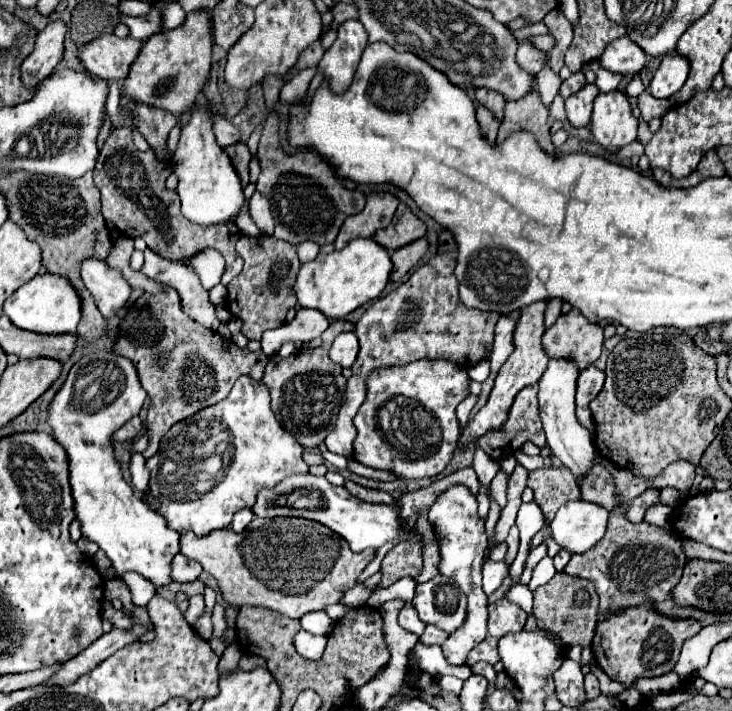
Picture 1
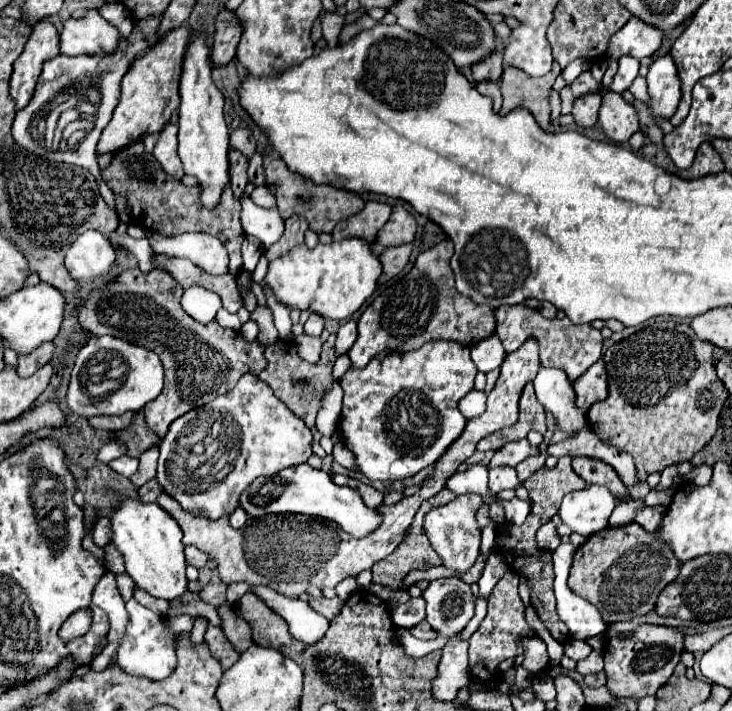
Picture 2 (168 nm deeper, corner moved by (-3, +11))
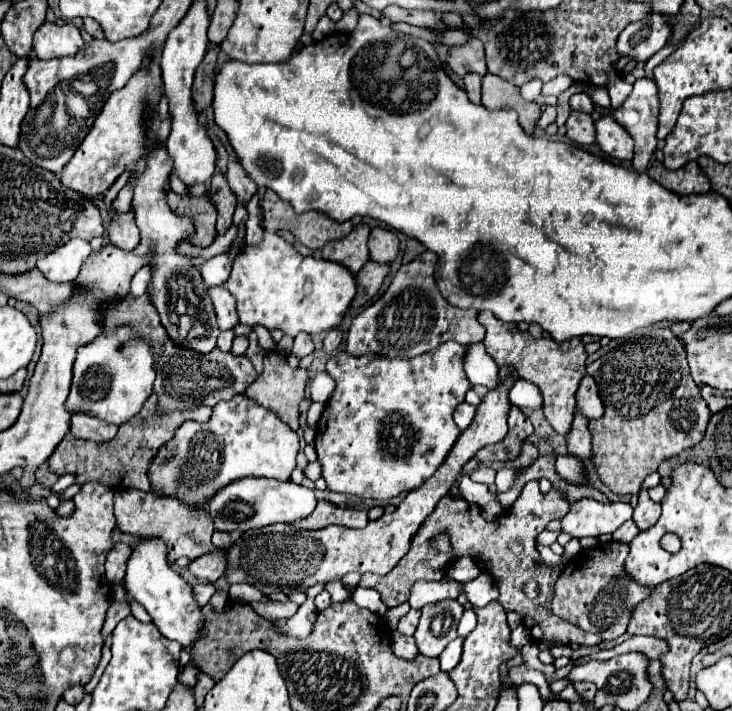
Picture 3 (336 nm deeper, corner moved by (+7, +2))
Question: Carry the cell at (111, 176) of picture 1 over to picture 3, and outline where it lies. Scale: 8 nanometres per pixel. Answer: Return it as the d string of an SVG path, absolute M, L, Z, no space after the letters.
M172 190L166 192L168 206L178 216L186 216L194 224L194 234L190 236L190 242L196 246L210 246L216 240L216 206L210 202L210 196L180 196Z

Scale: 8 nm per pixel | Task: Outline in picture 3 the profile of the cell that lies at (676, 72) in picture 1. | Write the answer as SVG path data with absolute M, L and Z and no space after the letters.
M644 76L634 82L632 94L614 110L614 120L622 124L634 138L634 170L646 172L652 152L656 150L656 132L660 116L658 86L652 78Z

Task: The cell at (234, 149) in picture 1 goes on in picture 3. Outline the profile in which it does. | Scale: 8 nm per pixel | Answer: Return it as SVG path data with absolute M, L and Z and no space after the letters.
M214 174L212 182L210 182L210 190L208 190L212 202L216 202L218 208L218 234L224 234L226 228L232 224L232 214L236 208L236 194L230 190L224 174Z

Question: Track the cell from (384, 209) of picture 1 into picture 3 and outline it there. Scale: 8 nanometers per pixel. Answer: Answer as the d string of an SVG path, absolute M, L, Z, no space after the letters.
M358 224L348 236L328 242L328 246L322 248L322 258L340 262L352 274L358 274L358 270L368 260L368 246L366 246L368 236L370 236L370 226Z

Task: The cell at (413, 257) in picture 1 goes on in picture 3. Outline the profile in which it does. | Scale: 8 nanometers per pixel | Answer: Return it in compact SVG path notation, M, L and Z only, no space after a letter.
M368 260L362 270L356 274L358 278L358 294L352 302L354 308L362 308L364 304L368 304L376 292L380 290L384 278L388 276L390 272L390 264L380 264L380 262L374 262L374 260Z

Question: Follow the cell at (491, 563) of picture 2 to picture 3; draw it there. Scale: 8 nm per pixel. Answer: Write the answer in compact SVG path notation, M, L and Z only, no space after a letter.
M466 610L460 624L458 624L458 636L464 638L472 628L476 626L476 612L474 610Z

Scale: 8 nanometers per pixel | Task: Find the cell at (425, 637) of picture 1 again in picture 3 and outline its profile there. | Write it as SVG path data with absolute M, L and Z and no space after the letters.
M398 632L392 634L392 652L404 660L412 660L418 656L418 646L412 636L402 636Z

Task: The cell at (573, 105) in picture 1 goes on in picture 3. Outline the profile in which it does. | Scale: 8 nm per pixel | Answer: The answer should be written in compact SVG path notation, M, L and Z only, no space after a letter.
M572 112L566 120L566 130L566 136L580 146L594 142L594 120L586 112Z

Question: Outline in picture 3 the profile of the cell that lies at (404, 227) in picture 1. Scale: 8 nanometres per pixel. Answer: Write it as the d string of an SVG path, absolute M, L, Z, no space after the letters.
M376 226L370 232L368 250L370 250L370 260L380 262L380 264L388 264L388 262L392 262L398 256L400 240L398 240L396 232L386 230L382 226Z

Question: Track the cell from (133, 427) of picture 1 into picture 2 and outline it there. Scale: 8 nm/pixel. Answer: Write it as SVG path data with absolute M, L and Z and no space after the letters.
M124 413L122 417L108 417L108 415L102 415L102 417L90 417L88 423L90 423L94 429L120 431L120 429L126 429L126 425L130 425L132 415L134 415L134 413Z

